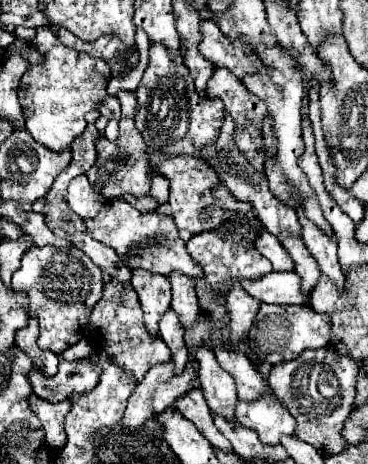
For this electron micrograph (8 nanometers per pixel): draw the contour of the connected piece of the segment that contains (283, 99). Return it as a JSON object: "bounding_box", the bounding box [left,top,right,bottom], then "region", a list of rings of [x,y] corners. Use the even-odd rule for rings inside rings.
{"bounding_box":[244,45,334,235],"region":[[[280,45],[276,47],[258,47],[258,57],[262,59],[262,63],[268,67],[268,75],[252,75],[252,77],[244,77],[244,85],[250,93],[254,93],[256,97],[260,97],[266,103],[268,109],[268,119],[272,123],[272,131],[274,131],[274,139],[276,139],[276,155],[268,155],[266,153],[266,161],[264,161],[264,173],[270,185],[270,191],[288,207],[296,209],[296,211],[304,211],[304,215],[326,235],[334,235],[332,227],[328,225],[328,221],[322,215],[322,209],[318,207],[318,199],[314,199],[314,189],[310,187],[304,171],[298,167],[298,159],[302,157],[304,151],[304,141],[302,141],[302,131],[300,131],[300,107],[302,107],[302,93],[304,93],[304,83],[302,83],[302,73],[298,69],[294,69],[294,59],[280,49]]]}

